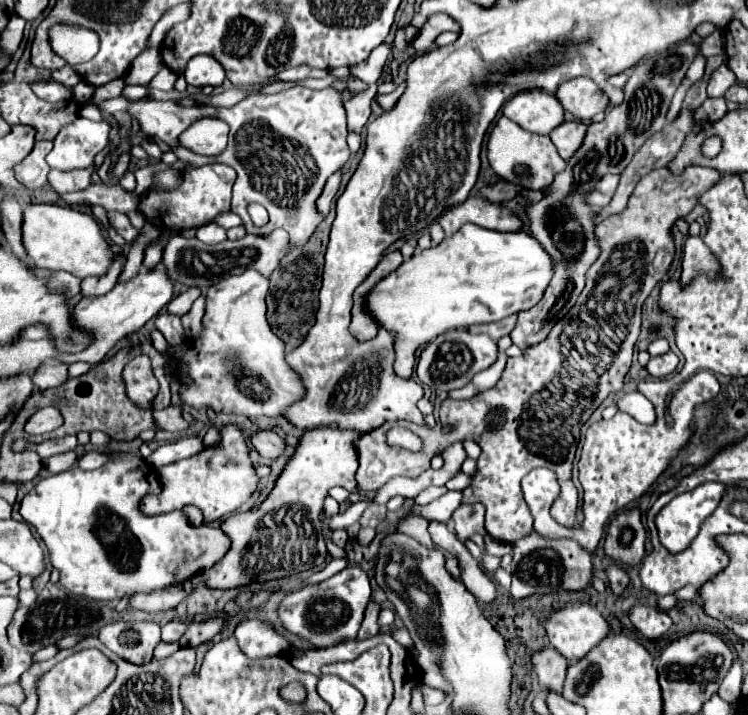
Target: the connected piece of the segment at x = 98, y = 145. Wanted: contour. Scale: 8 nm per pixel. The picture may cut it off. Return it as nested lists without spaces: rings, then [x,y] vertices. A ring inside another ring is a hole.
[[[77,117],[53,139],[55,147],[47,155],[47,163],[51,169],[59,171],[87,169],[93,165],[95,155],[107,147],[107,141],[109,125],[105,121],[97,123],[85,117]]]

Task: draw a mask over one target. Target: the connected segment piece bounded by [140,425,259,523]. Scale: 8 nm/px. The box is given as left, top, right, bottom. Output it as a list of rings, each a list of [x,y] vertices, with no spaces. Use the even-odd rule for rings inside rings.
[[[223,425],[219,429],[219,443],[205,447],[195,457],[187,457],[173,465],[157,469],[161,481],[161,495],[147,494],[140,503],[140,509],[152,516],[181,510],[185,505],[195,505],[203,511],[205,523],[215,523],[221,517],[237,511],[257,489],[259,477],[249,457],[249,437],[239,425]]]

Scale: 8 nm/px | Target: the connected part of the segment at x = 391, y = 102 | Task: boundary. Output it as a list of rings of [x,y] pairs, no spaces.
[[[401,85],[401,87],[397,87],[393,93],[389,93],[389,95],[377,95],[377,97],[375,97],[375,101],[377,101],[385,111],[389,111],[389,109],[393,109],[393,107],[395,107],[395,101],[403,95],[403,89],[405,89],[405,87]]]

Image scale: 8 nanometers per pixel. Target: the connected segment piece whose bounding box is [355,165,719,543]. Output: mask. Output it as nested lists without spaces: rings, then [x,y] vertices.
[[[689,165],[683,173],[671,173],[671,171],[667,171],[665,167],[653,169],[651,173],[647,173],[647,175],[637,183],[633,195],[629,197],[627,207],[625,207],[621,213],[609,215],[607,219],[603,219],[603,221],[599,223],[599,227],[595,229],[595,235],[599,237],[599,243],[601,243],[601,255],[599,255],[599,259],[593,263],[593,267],[587,271],[587,285],[585,285],[585,289],[583,289],[583,293],[579,295],[579,301],[577,301],[575,307],[569,311],[569,315],[551,329],[547,341],[529,347],[529,349],[527,349],[523,355],[519,355],[519,357],[507,359],[505,371],[503,371],[499,383],[497,383],[493,389],[483,391],[483,393],[479,393],[479,395],[475,395],[475,397],[471,397],[471,399],[467,399],[467,401],[445,399],[445,401],[441,403],[441,407],[439,407],[439,417],[441,417],[441,423],[451,423],[451,425],[455,425],[455,431],[453,431],[453,433],[445,435],[445,433],[438,428],[429,429],[416,424],[402,425],[421,437],[423,440],[423,451],[413,453],[413,451],[407,451],[407,449],[401,449],[401,447],[389,447],[389,445],[385,443],[385,425],[381,425],[379,429],[373,429],[371,433],[363,433],[363,435],[359,437],[359,441],[355,441],[355,449],[357,449],[357,453],[359,453],[359,469],[357,469],[357,485],[359,485],[359,489],[365,491],[365,493],[367,493],[367,491],[377,491],[377,489],[381,489],[389,479],[393,479],[393,477],[397,477],[397,475],[403,475],[403,477],[419,477],[421,473],[431,467],[431,459],[433,459],[435,455],[441,455],[443,449],[447,449],[449,445],[453,445],[453,443],[457,443],[457,441],[473,439],[473,441],[481,447],[481,455],[479,455],[479,459],[477,459],[477,473],[471,477],[471,485],[463,491],[463,503],[477,503],[477,501],[479,501],[479,503],[485,505],[485,509],[487,509],[487,513],[485,513],[485,529],[487,529],[487,533],[489,533],[491,537],[495,537],[495,539],[499,539],[499,541],[505,541],[505,543],[513,543],[513,541],[517,541],[519,537],[525,537],[527,533],[531,533],[533,519],[531,519],[529,507],[527,507],[527,503],[525,503],[525,499],[523,499],[521,479],[523,479],[533,467],[547,467],[547,469],[551,469],[551,471],[557,473],[559,485],[561,485],[561,497],[553,503],[553,507],[551,507],[551,517],[553,517],[559,525],[563,525],[563,527],[573,527],[573,523],[575,523],[575,511],[577,511],[577,489],[575,489],[575,485],[573,485],[573,481],[571,481],[571,471],[573,471],[575,449],[577,449],[577,443],[579,443],[579,437],[581,437],[581,427],[583,427],[585,421],[591,417],[591,413],[605,401],[605,397],[607,397],[609,393],[617,393],[617,391],[623,389],[623,377],[625,377],[625,373],[627,373],[629,367],[631,367],[633,349],[635,349],[635,343],[637,343],[637,335],[639,335],[639,331],[641,331],[641,309],[643,309],[643,303],[645,303],[645,299],[649,297],[649,293],[653,291],[653,287],[663,279],[663,275],[667,273],[667,269],[669,269],[669,265],[671,265],[671,261],[673,261],[673,255],[675,255],[675,245],[673,245],[671,227],[675,225],[677,219],[685,217],[685,215],[697,205],[699,197],[701,197],[707,189],[711,189],[711,185],[713,185],[717,179],[719,179],[719,171],[715,171],[715,169],[705,169],[705,167],[699,167],[699,165]]]

